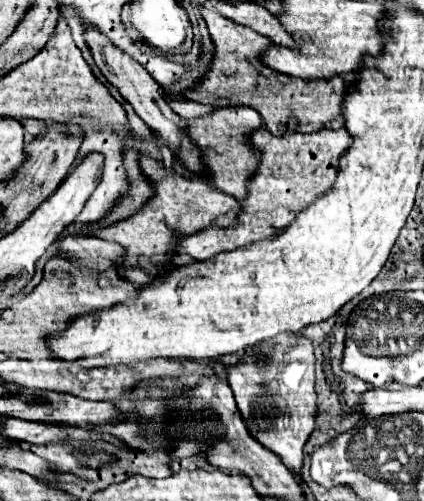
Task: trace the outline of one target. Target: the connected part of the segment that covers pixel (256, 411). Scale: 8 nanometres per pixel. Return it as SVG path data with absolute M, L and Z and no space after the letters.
M294 332L266 338L258 346L244 350L236 362L226 366L228 384L250 436L276 454L294 476L302 474L304 444L314 432L318 418L314 364L316 356L310 338Z

